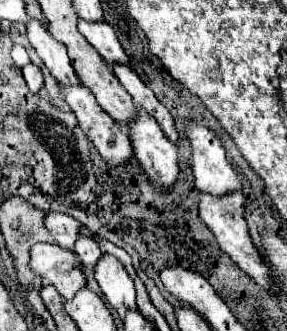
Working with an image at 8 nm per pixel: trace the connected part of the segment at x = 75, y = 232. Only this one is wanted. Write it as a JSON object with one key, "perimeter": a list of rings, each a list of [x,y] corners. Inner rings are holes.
{"perimeter":[[[49,212],[45,216],[45,228],[49,230],[49,234],[55,238],[55,242],[67,250],[73,248],[75,244],[75,236],[79,236],[81,232],[81,224],[67,216],[67,214],[61,214],[61,212]]]}

